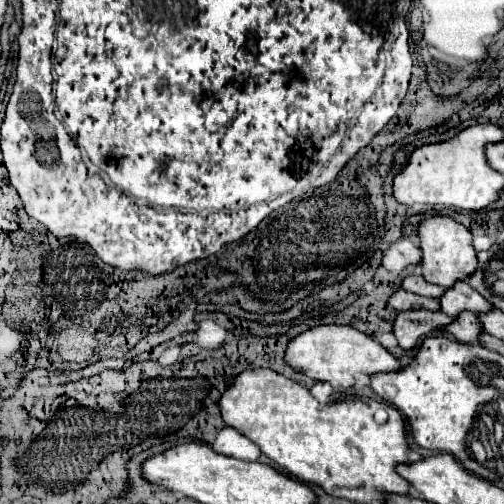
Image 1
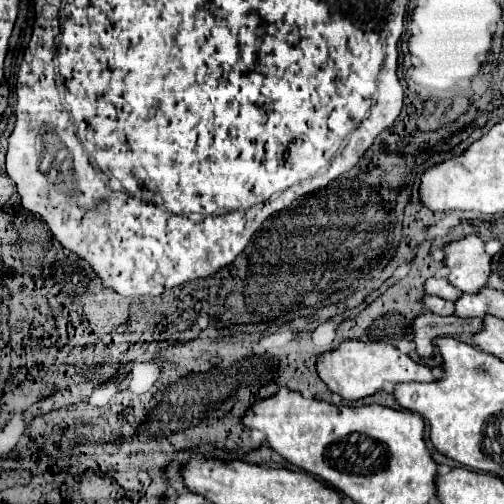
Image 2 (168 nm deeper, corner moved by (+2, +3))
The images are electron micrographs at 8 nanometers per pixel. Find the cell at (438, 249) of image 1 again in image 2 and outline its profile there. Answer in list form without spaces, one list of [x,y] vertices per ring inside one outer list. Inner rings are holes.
[[[470,234],[460,238],[458,242],[448,242],[444,244],[444,266],[450,270],[448,272],[448,282],[456,286],[462,292],[476,292],[486,286],[488,276],[490,276],[490,254],[484,250],[484,242]]]

